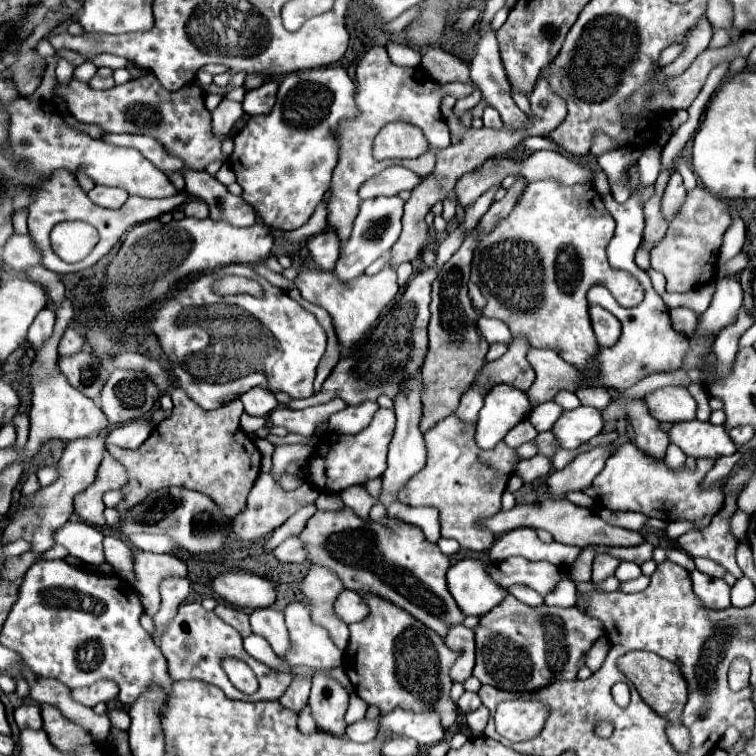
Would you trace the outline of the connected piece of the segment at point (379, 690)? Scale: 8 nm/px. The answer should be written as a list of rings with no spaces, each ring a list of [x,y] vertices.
[[[368,596],[366,604],[370,606],[370,614],[362,622],[348,626],[350,642],[344,654],[346,672],[354,672],[348,674],[348,678],[356,694],[366,704],[378,706],[382,714],[396,706],[414,712],[434,710],[440,714],[444,728],[454,724],[458,710],[450,702],[452,680],[448,676],[448,668],[456,660],[454,652],[442,644],[434,630],[426,628],[398,606],[376,596]]]

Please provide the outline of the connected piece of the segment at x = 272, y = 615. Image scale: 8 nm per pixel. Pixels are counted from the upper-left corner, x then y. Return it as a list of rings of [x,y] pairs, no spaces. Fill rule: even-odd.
[[[258,608],[250,614],[250,626],[252,632],[266,638],[272,646],[272,650],[282,656],[286,648],[290,646],[288,630],[284,624],[284,614],[274,608]]]

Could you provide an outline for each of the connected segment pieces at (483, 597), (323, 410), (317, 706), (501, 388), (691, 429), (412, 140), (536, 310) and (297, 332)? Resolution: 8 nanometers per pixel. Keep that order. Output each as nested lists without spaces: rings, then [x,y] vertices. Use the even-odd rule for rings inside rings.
[[[460,560],[448,574],[448,588],[464,616],[482,616],[490,612],[506,594],[486,574],[486,564],[480,560]]]
[[[332,398],[326,404],[304,408],[304,410],[290,410],[286,406],[278,406],[276,410],[270,412],[270,422],[274,426],[284,426],[288,432],[302,434],[302,436],[312,436],[316,426],[322,420],[328,420],[330,414],[346,408],[346,402],[340,398]]]
[[[314,674],[308,704],[320,730],[344,736],[346,728],[344,714],[348,710],[348,692],[338,680],[326,674]]]
[[[508,384],[494,386],[484,398],[484,406],[476,422],[478,448],[482,450],[494,448],[528,414],[530,414],[530,404],[524,392]]]
[[[690,420],[678,422],[668,432],[670,440],[680,446],[686,456],[692,458],[720,458],[732,456],[736,452],[736,444],[724,430],[724,426],[714,426],[710,422]]]
[[[394,122],[386,124],[378,132],[374,140],[374,158],[416,158],[418,154],[426,152],[426,146],[426,138],[418,128]]]
[[[550,178],[538,180],[538,182],[528,182],[526,188],[524,188],[524,192],[522,192],[520,198],[518,198],[514,210],[510,212],[510,216],[508,216],[506,220],[502,220],[502,222],[498,224],[498,228],[494,228],[488,236],[480,238],[480,244],[478,244],[476,252],[474,252],[472,278],[470,278],[470,280],[480,288],[482,296],[488,300],[486,306],[484,306],[484,310],[482,310],[482,314],[488,316],[488,318],[498,318],[498,320],[502,320],[502,322],[510,328],[512,338],[526,336],[528,342],[530,342],[530,346],[556,350],[558,356],[560,356],[562,360],[566,360],[568,364],[572,364],[572,366],[576,366],[576,368],[584,366],[584,364],[586,364],[588,360],[592,360],[594,354],[598,352],[598,342],[596,342],[596,336],[594,336],[594,332],[592,332],[590,316],[588,316],[588,300],[586,300],[588,288],[594,286],[594,284],[604,284],[604,286],[608,286],[608,290],[614,292],[614,298],[620,298],[620,304],[622,304],[622,306],[628,306],[628,308],[638,306],[638,302],[642,302],[642,298],[644,298],[644,290],[642,290],[642,286],[638,284],[638,280],[636,280],[632,274],[622,272],[622,270],[612,270],[612,268],[610,268],[608,256],[606,256],[606,246],[608,246],[612,234],[614,234],[614,218],[612,218],[610,212],[606,210],[606,206],[604,206],[600,194],[598,194],[588,182],[586,182],[586,184],[578,184],[578,186],[562,186],[562,184],[558,184],[558,180],[550,180]]]
[[[230,264],[222,270],[200,274],[188,286],[168,294],[168,298],[154,310],[150,328],[172,360],[176,382],[204,410],[214,410],[230,400],[236,400],[252,386],[266,386],[274,392],[286,392],[290,398],[308,398],[314,394],[312,382],[316,378],[316,366],[326,350],[326,334],[316,318],[294,302],[284,290],[272,286],[266,278],[258,276],[250,266],[244,264]],[[228,274],[246,276],[260,282],[264,288],[264,298],[250,298],[250,294],[216,294],[214,284]]]

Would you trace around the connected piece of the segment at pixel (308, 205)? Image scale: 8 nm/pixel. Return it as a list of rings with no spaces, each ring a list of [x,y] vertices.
[[[342,66],[314,68],[288,74],[280,82],[278,100],[272,112],[266,116],[252,116],[246,128],[234,134],[234,152],[230,154],[228,164],[236,174],[236,182],[242,186],[242,198],[254,208],[254,212],[262,218],[266,226],[274,230],[296,230],[306,224],[308,218],[314,214],[324,192],[330,188],[332,170],[338,162],[338,144],[332,132],[344,116],[356,114],[354,88],[354,82]]]

